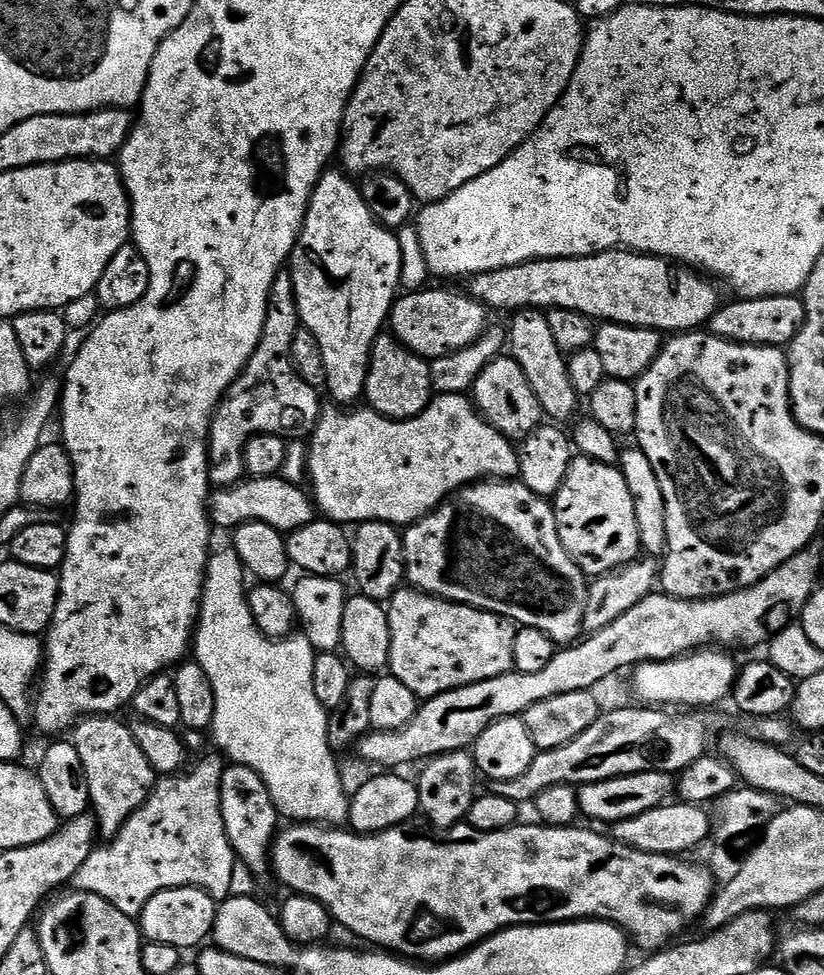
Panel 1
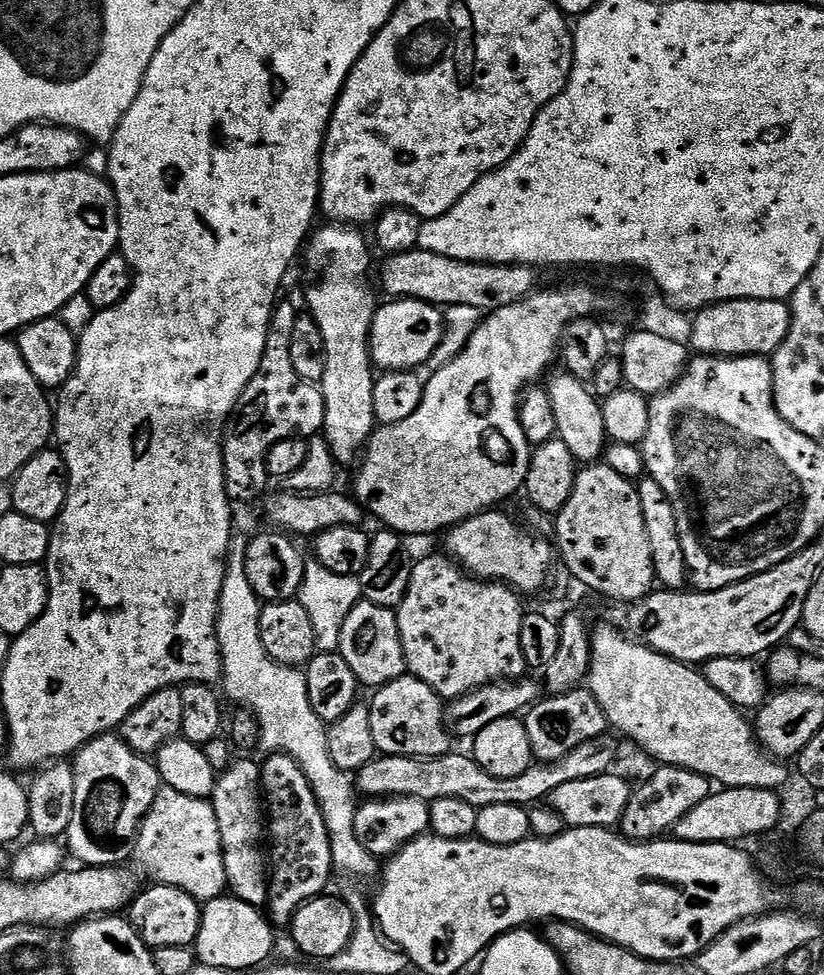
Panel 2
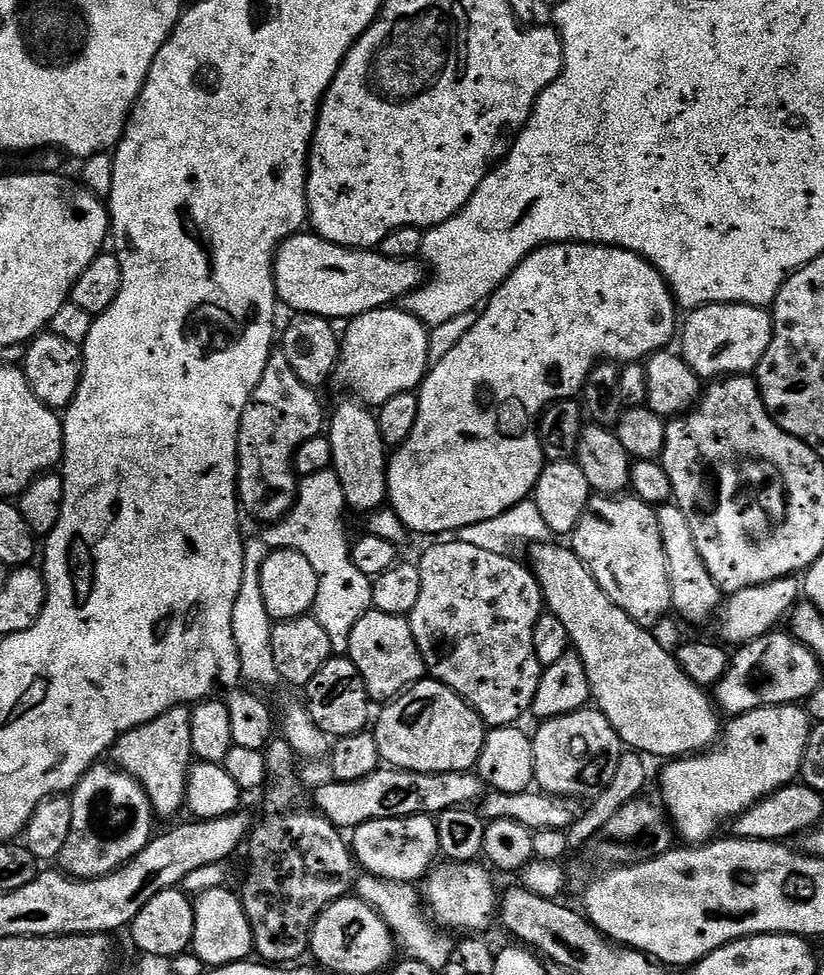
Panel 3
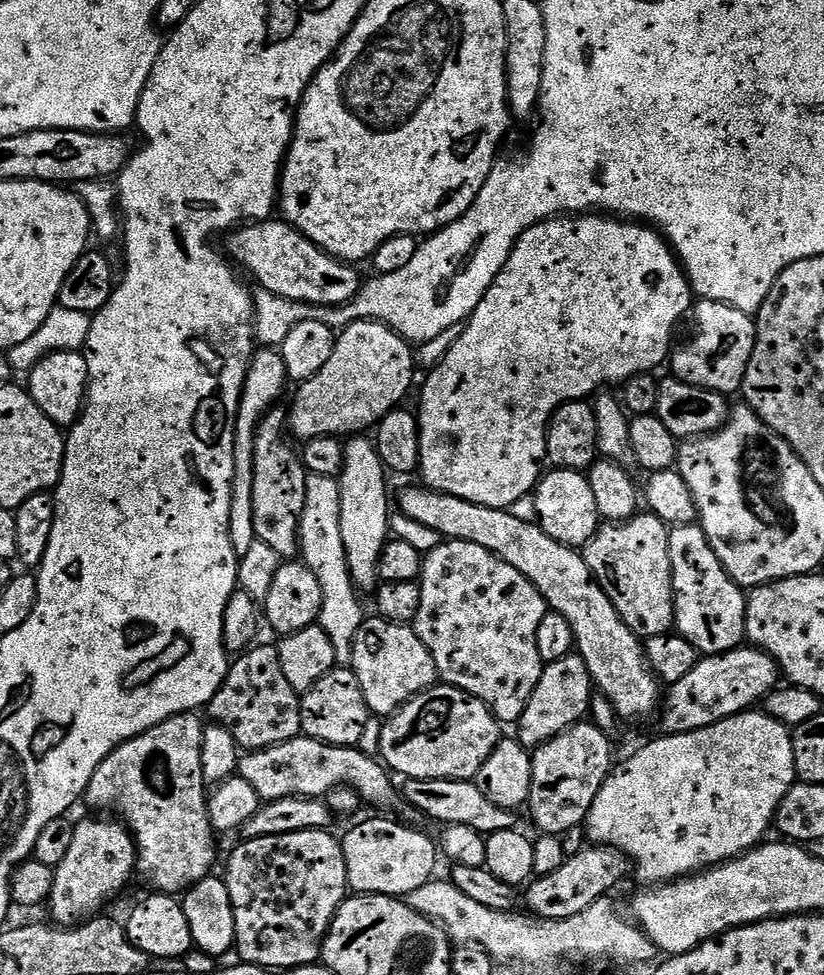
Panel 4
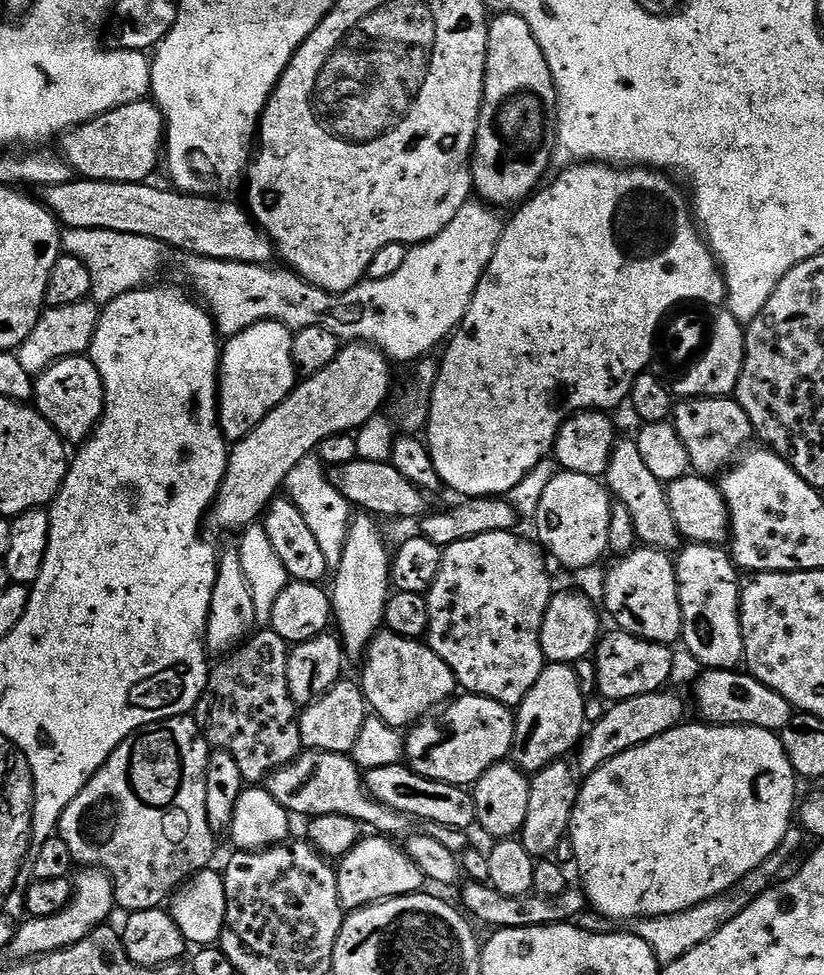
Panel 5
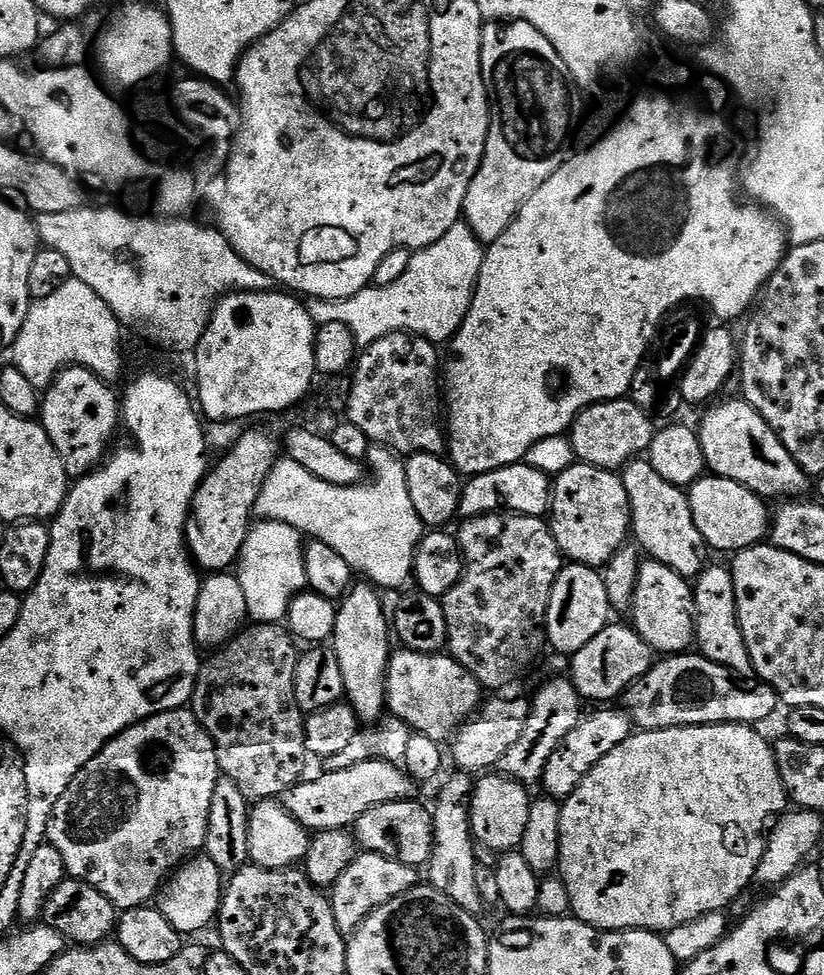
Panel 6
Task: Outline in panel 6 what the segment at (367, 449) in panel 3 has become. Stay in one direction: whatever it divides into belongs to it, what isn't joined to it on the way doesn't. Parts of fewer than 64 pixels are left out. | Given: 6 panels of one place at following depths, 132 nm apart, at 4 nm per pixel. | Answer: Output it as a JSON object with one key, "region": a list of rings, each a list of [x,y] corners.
{"region":[[[360,582],[349,591],[343,600],[339,601],[336,610],[336,629],[330,641],[330,647],[336,653],[336,661],[340,667],[340,682],[344,685],[346,703],[356,712],[357,721],[366,722],[372,726],[385,715],[386,697],[384,694],[384,677],[388,670],[388,636],[390,640],[390,620],[386,608],[380,605],[381,593],[371,583]]]}

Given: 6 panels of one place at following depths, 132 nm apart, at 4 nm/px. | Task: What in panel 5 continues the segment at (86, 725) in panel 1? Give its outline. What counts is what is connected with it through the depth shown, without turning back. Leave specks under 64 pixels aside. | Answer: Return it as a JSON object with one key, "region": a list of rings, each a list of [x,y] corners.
{"region":[[[80,870],[74,876],[72,899],[58,914],[50,918],[28,918],[17,927],[10,945],[11,955],[16,958],[40,956],[44,952],[62,950],[74,942],[82,942],[86,934],[101,927],[104,920],[116,908],[116,895],[112,889],[112,878],[103,870]]]}

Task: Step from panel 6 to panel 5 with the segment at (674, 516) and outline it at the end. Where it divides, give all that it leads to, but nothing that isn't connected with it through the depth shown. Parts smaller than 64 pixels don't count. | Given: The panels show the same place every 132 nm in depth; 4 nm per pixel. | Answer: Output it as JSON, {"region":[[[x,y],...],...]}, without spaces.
{"region":[[[617,439],[608,463],[606,487],[619,503],[630,510],[630,516],[634,518],[636,538],[641,545],[661,550],[676,550],[681,547],[682,537],[676,529],[674,514],[670,514],[665,485],[658,478],[654,478],[654,474],[650,474],[635,439]]]}

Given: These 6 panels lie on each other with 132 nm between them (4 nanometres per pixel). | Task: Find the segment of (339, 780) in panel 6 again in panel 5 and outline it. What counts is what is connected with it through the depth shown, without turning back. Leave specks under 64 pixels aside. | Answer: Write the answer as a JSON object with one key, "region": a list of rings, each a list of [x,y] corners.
{"region":[[[403,763],[368,770],[366,787],[376,800],[381,800],[394,811],[402,812],[417,821],[420,819],[420,822],[441,824],[461,830],[471,829],[476,824],[476,803],[472,801],[472,792],[467,787],[419,776]]]}

